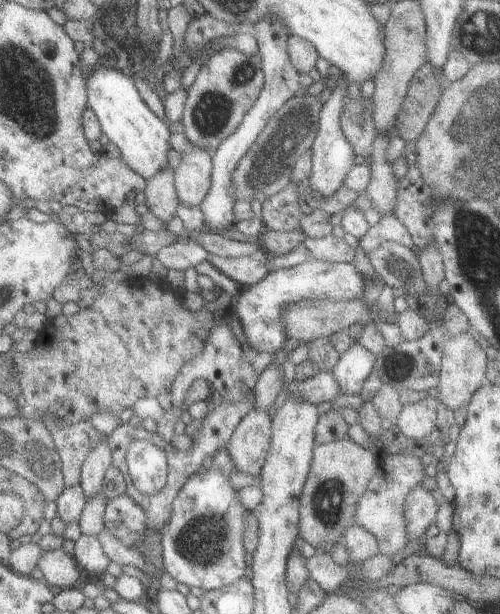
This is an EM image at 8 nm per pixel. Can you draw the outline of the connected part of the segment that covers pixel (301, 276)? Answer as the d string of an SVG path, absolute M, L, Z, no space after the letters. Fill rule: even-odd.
M306 258L294 267L277 268L267 272L261 281L241 289L239 295L231 302L231 307L241 323L246 346L256 352L273 353L276 349L286 347L287 337L280 320L280 311L285 304L309 299L311 295L345 301L362 299L362 293L363 276L353 263Z

